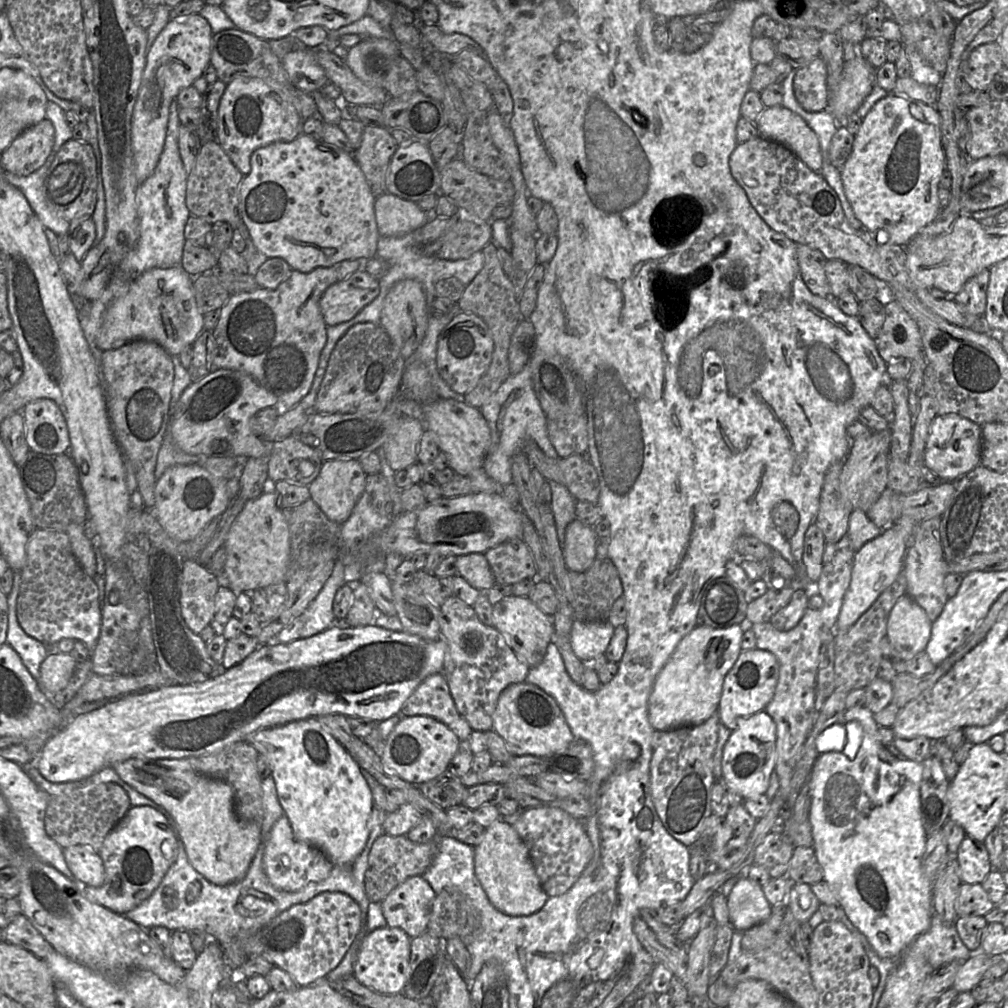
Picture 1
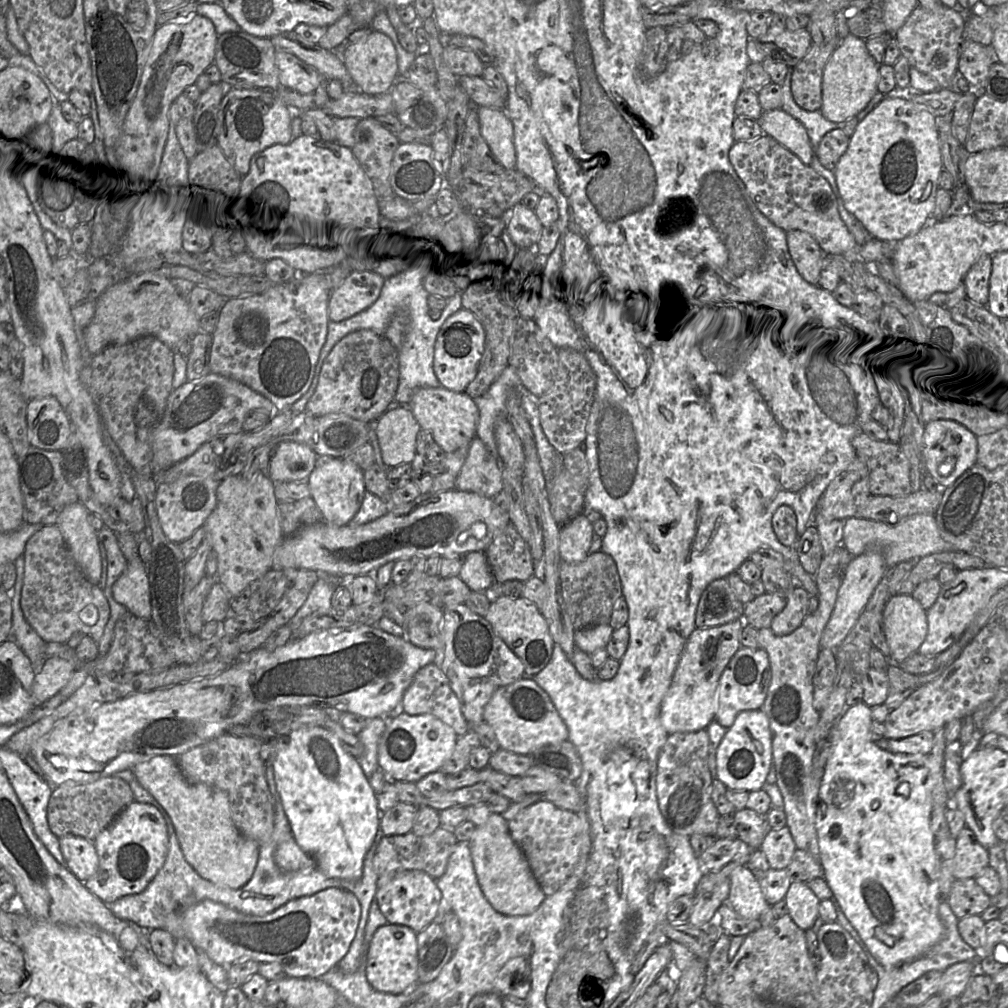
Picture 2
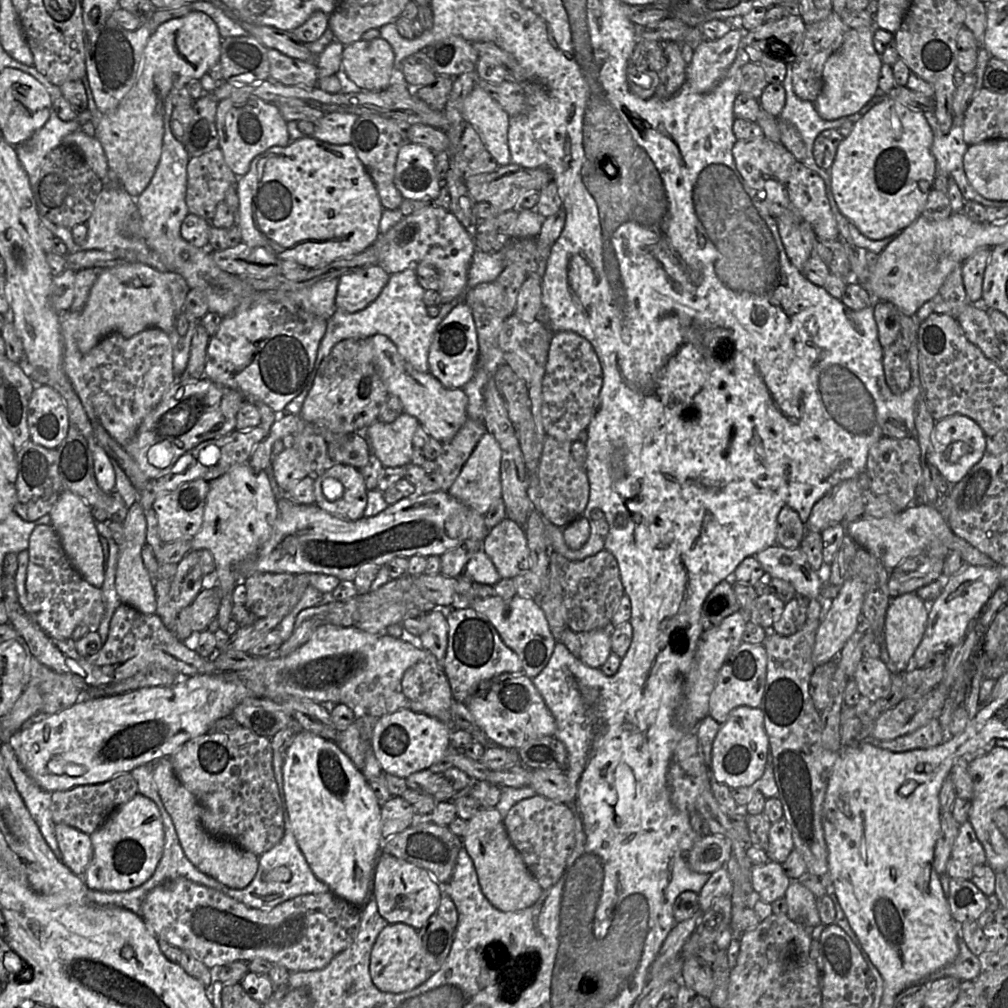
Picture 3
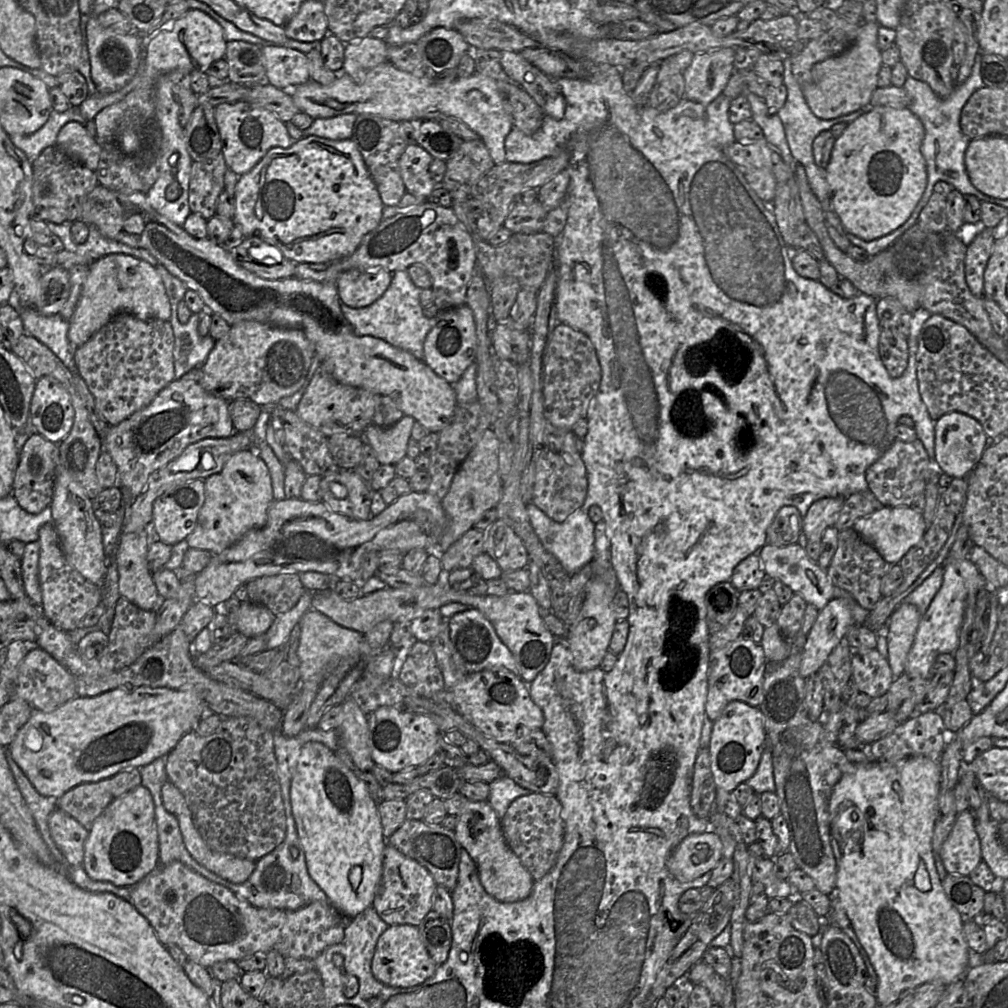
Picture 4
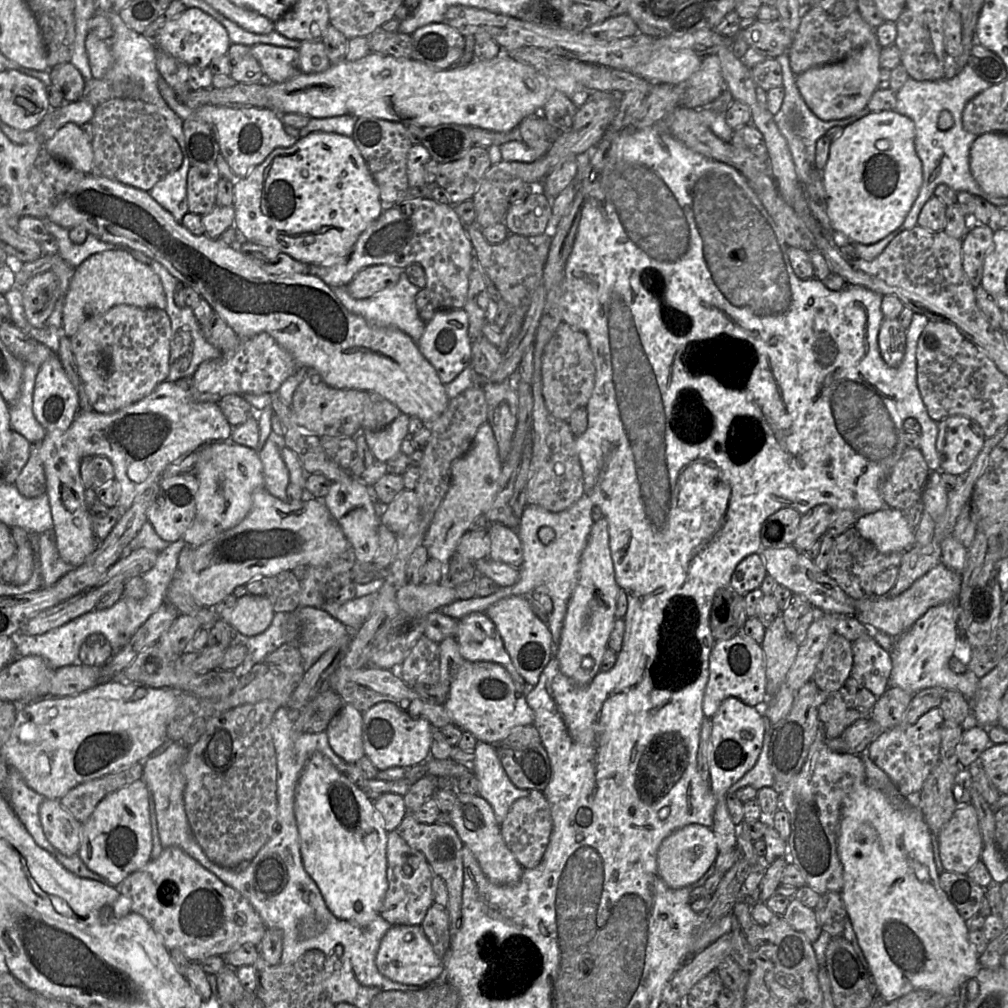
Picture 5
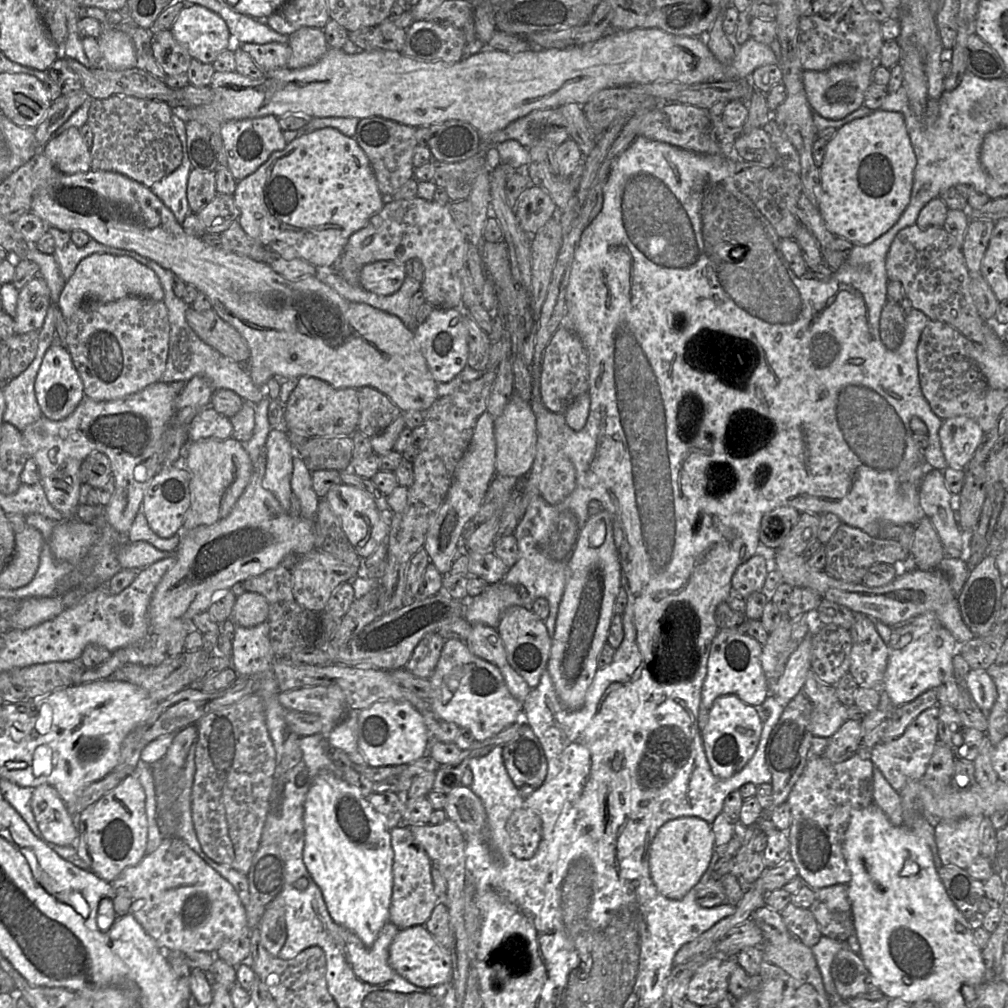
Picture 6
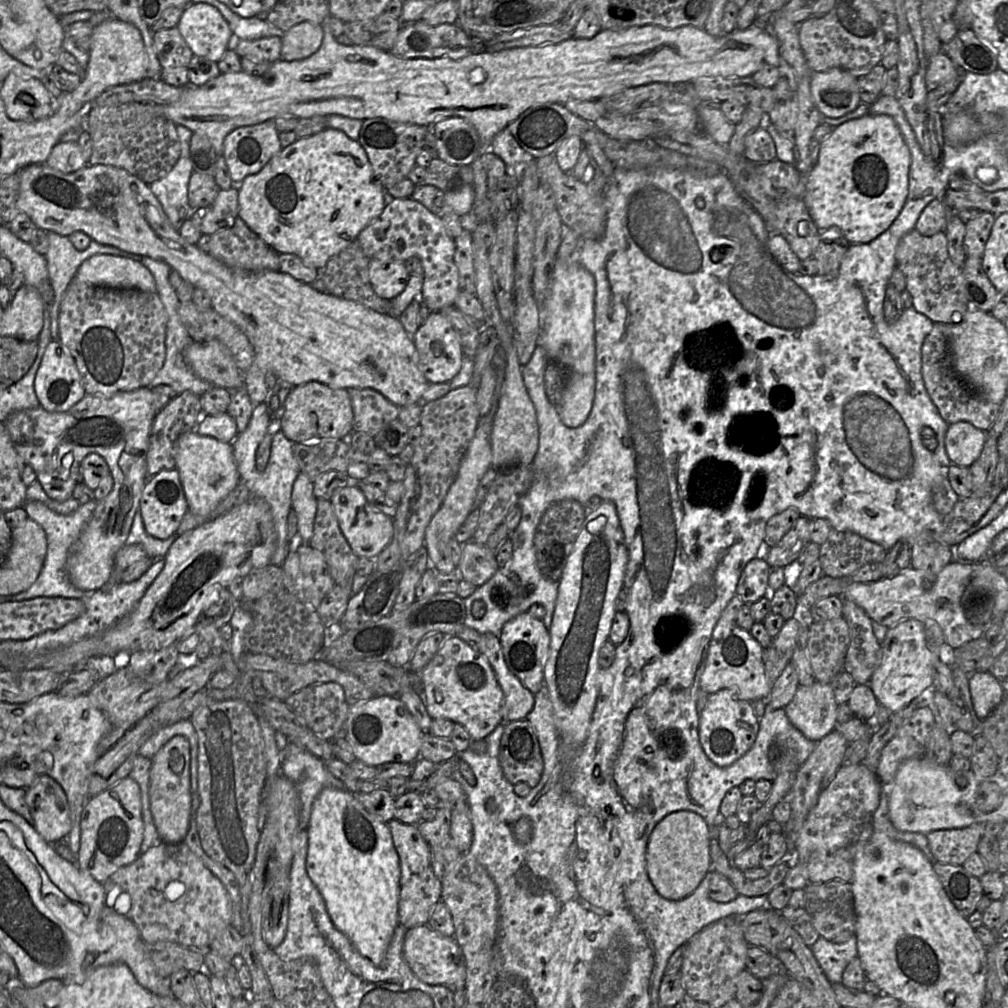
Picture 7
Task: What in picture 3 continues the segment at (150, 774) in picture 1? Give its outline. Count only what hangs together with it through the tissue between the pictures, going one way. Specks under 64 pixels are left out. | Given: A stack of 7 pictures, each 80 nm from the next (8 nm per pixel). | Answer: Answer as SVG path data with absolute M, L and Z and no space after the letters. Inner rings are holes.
M161 758L153 763L153 778L163 806L172 818L180 845L189 861L204 874L230 888L245 888L257 872L259 856L244 850L232 841L213 837L203 829L199 802L177 778L170 758Z

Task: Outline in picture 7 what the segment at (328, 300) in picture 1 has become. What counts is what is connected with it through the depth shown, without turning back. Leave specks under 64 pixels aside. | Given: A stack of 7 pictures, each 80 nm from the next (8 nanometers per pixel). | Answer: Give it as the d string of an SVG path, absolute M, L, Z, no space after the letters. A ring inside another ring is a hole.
M373 258L369 265L369 278L375 293L390 300L404 291L410 274L403 261Z

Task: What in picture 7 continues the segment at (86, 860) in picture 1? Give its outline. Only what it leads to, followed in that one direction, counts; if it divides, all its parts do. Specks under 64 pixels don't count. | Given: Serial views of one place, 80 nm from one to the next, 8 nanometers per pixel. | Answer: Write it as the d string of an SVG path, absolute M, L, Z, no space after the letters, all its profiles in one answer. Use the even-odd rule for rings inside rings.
M47 774L40 775L26 789L26 803L34 819L34 827L48 843L67 839L72 822L66 793Z

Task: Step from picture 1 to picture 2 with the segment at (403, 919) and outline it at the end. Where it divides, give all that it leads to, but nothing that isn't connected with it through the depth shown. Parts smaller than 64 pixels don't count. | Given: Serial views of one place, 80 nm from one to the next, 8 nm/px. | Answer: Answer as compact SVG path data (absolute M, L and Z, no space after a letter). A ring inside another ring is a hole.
M409 870L398 874L386 885L377 887L375 898L389 924L404 925L419 933L437 921L442 894L436 880L429 874L421 870Z

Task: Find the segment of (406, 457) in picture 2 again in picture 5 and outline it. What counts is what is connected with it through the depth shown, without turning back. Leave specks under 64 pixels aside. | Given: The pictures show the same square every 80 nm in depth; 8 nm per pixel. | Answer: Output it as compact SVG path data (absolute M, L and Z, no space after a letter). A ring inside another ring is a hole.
M401 413L390 425L380 430L363 431L369 449L374 457L387 462L401 452L401 444L409 433L410 416Z

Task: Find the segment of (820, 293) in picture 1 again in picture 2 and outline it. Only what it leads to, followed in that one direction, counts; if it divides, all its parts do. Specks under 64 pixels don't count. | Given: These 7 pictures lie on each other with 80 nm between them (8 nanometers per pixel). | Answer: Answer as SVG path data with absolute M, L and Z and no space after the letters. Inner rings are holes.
M786 232L788 250L792 261L807 283L818 285L824 253L817 242L806 232Z

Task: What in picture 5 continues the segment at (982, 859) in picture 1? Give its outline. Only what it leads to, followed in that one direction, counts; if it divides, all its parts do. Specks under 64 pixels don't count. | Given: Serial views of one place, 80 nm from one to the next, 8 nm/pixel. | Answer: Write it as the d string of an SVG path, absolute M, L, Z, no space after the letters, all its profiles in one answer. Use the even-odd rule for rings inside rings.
M958 805L938 834L940 858L948 872L967 874L981 860L982 834L975 807Z

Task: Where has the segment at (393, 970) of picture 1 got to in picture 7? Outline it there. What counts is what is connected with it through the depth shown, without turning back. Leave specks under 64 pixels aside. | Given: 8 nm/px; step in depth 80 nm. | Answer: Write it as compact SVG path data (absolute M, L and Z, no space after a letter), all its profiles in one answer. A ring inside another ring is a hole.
M427 925L412 927L405 935L403 955L413 973L424 983L445 986L453 992L465 989L465 961L454 937L446 937Z

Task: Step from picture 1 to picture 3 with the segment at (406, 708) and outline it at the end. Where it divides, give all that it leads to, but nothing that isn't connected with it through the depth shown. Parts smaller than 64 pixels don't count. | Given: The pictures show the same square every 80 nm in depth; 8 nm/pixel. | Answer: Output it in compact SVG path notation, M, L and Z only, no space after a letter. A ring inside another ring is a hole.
M427 656L403 674L400 690L409 701L409 709L452 724L452 692L448 679L436 657Z

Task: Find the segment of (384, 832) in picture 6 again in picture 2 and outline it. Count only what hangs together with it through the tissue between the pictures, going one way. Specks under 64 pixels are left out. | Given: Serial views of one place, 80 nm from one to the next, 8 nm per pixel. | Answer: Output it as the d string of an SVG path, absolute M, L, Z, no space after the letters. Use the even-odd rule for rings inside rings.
M303 727L280 738L281 749L273 761L273 773L293 838L328 877L358 881L363 873L364 858L374 842L380 822L377 800L368 779L357 760L323 727Z

